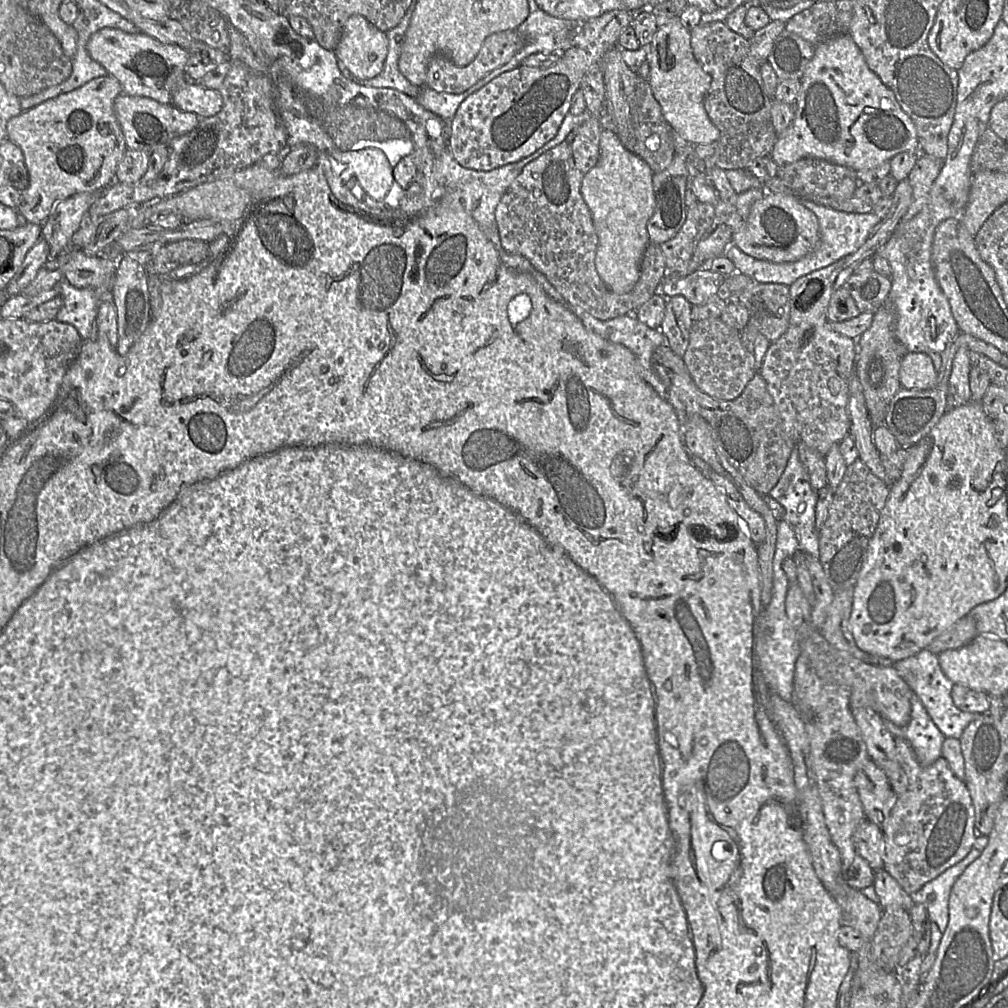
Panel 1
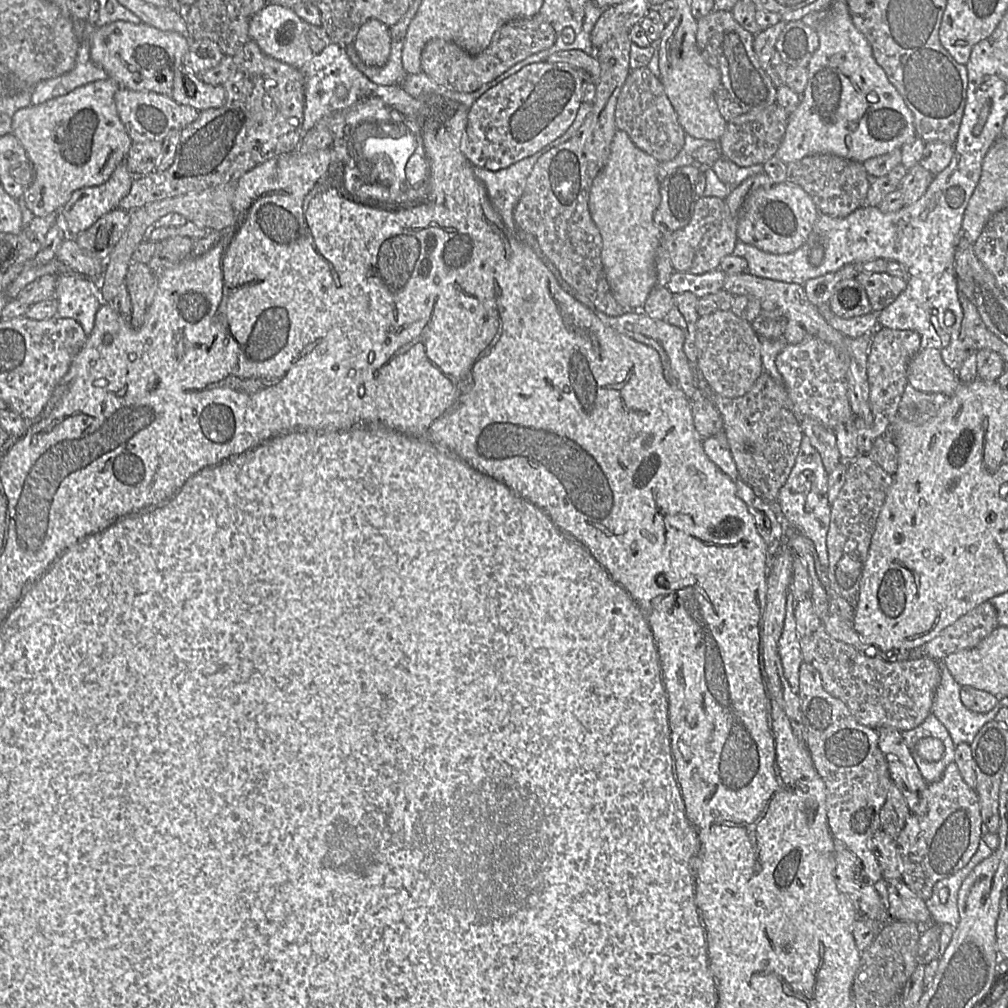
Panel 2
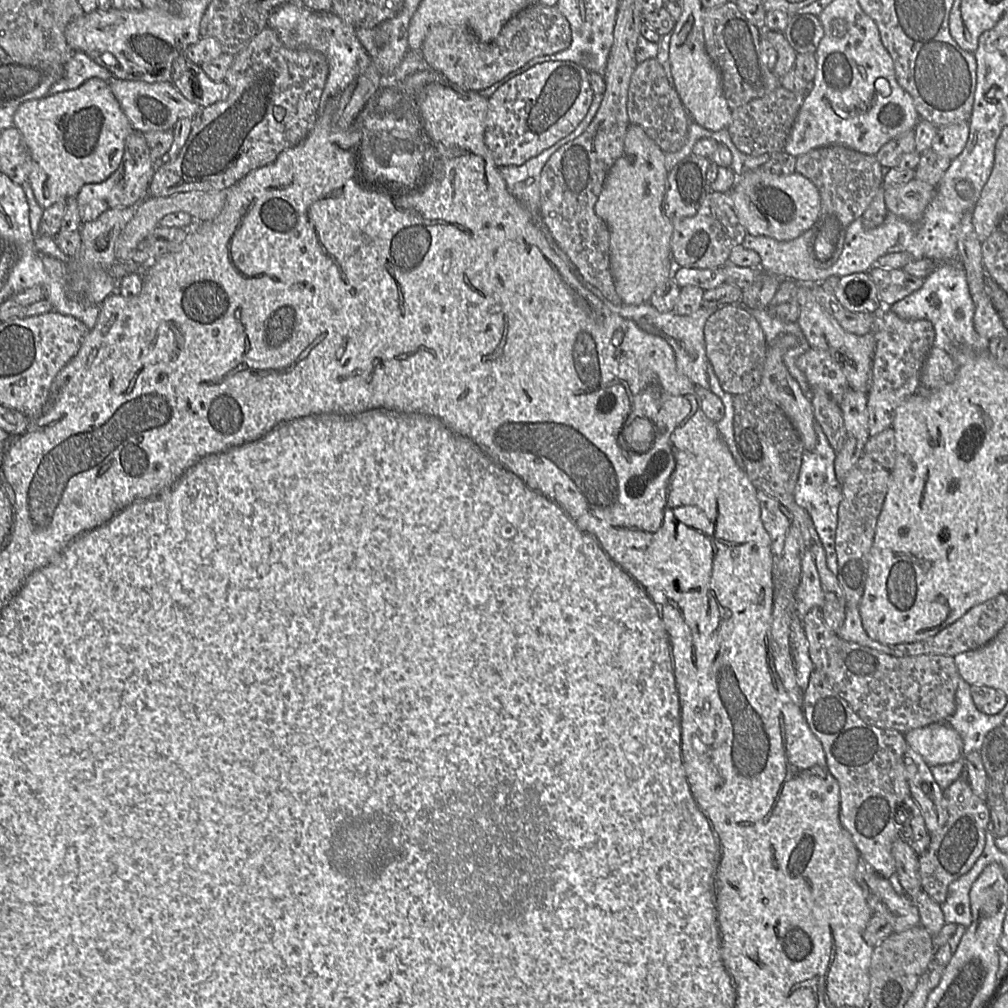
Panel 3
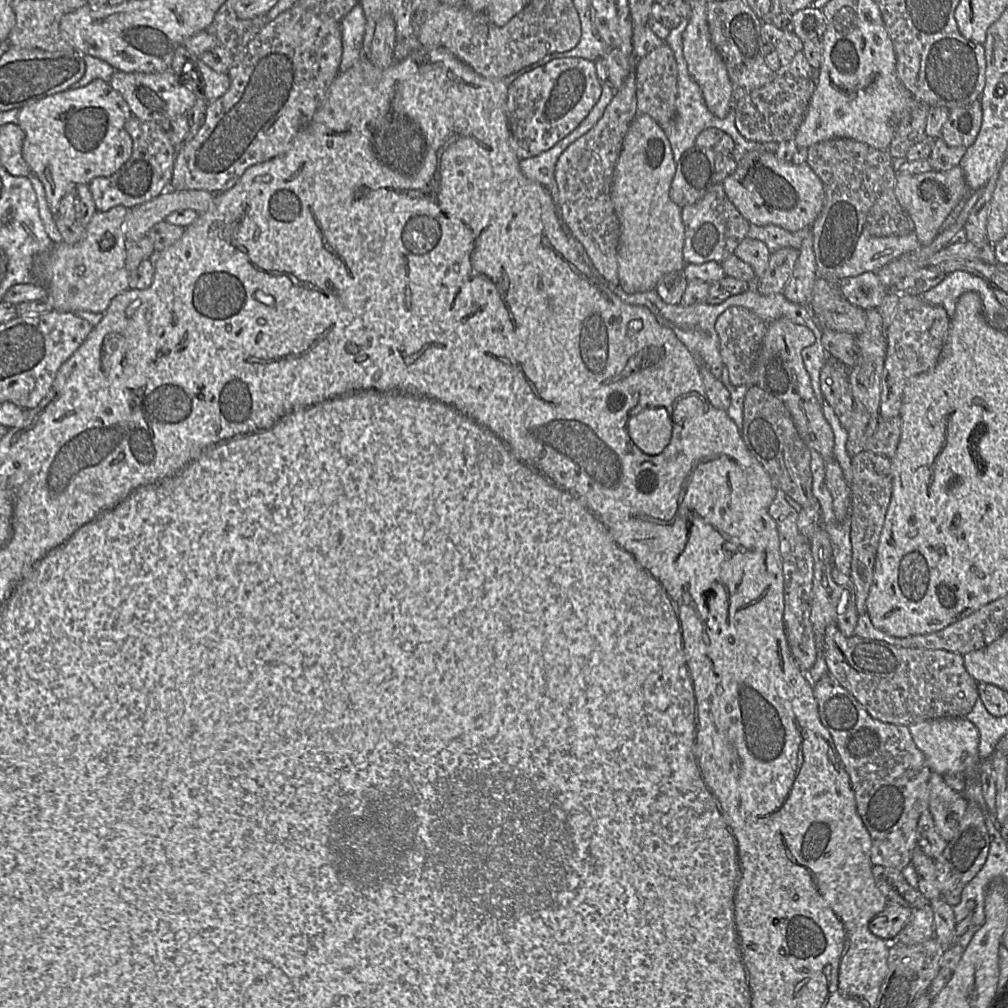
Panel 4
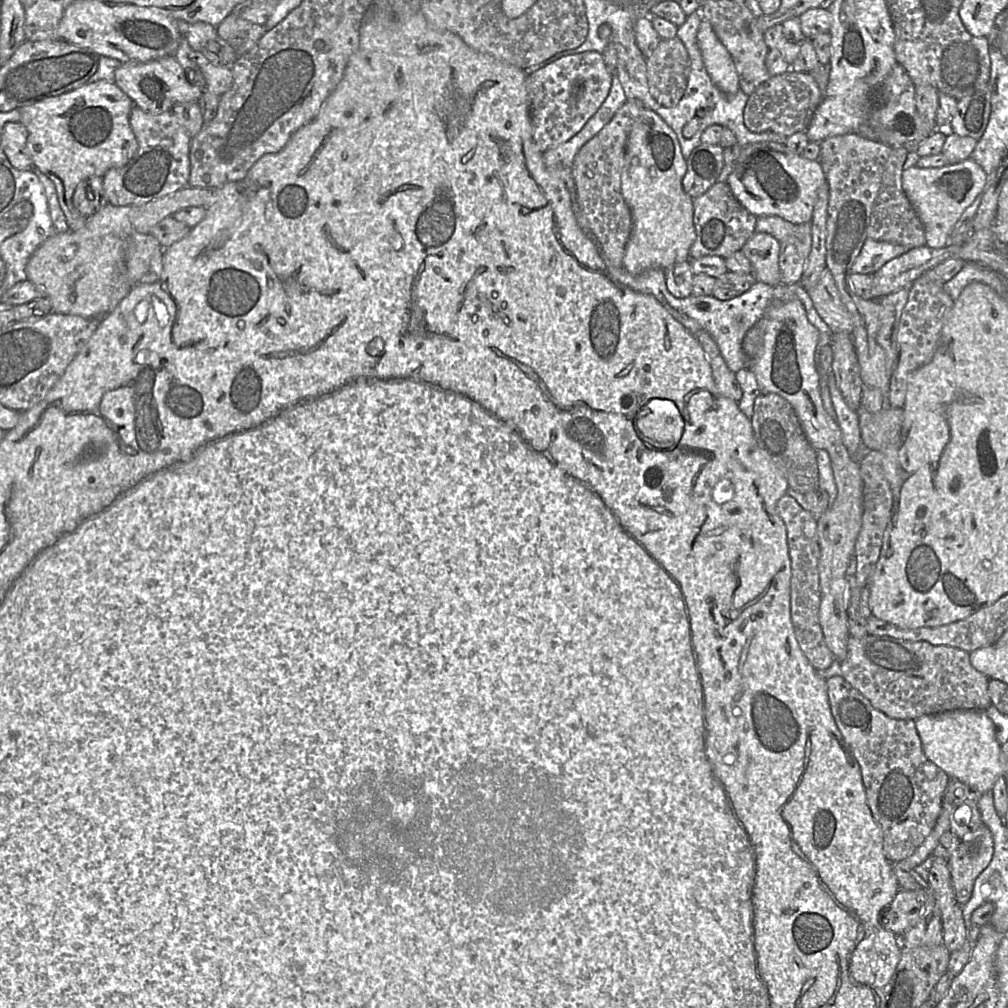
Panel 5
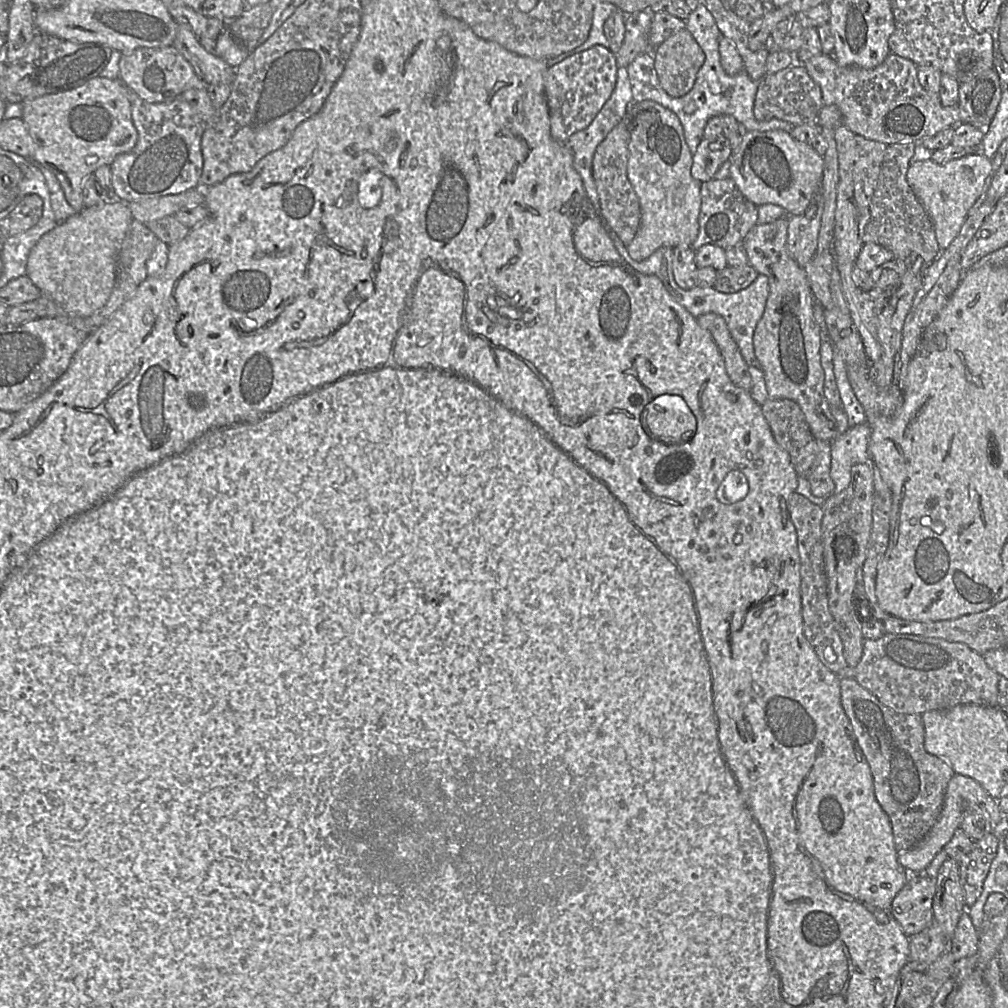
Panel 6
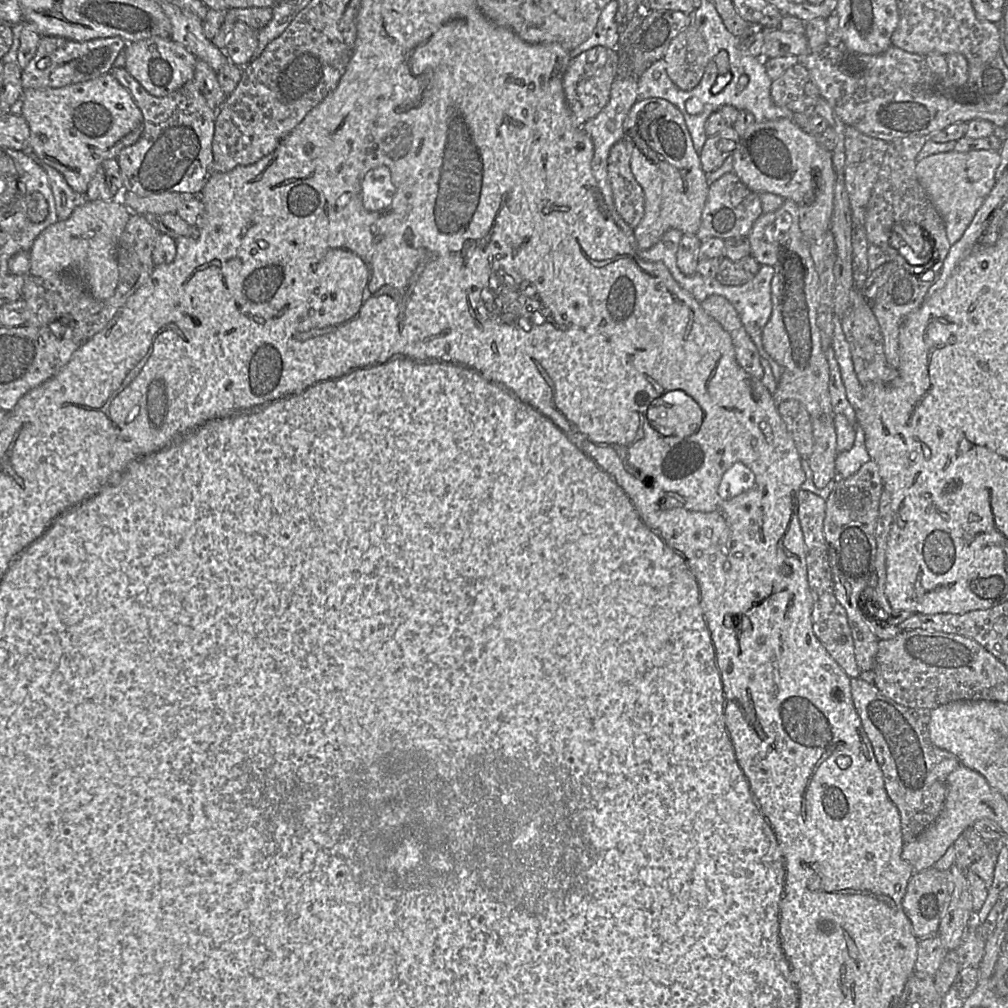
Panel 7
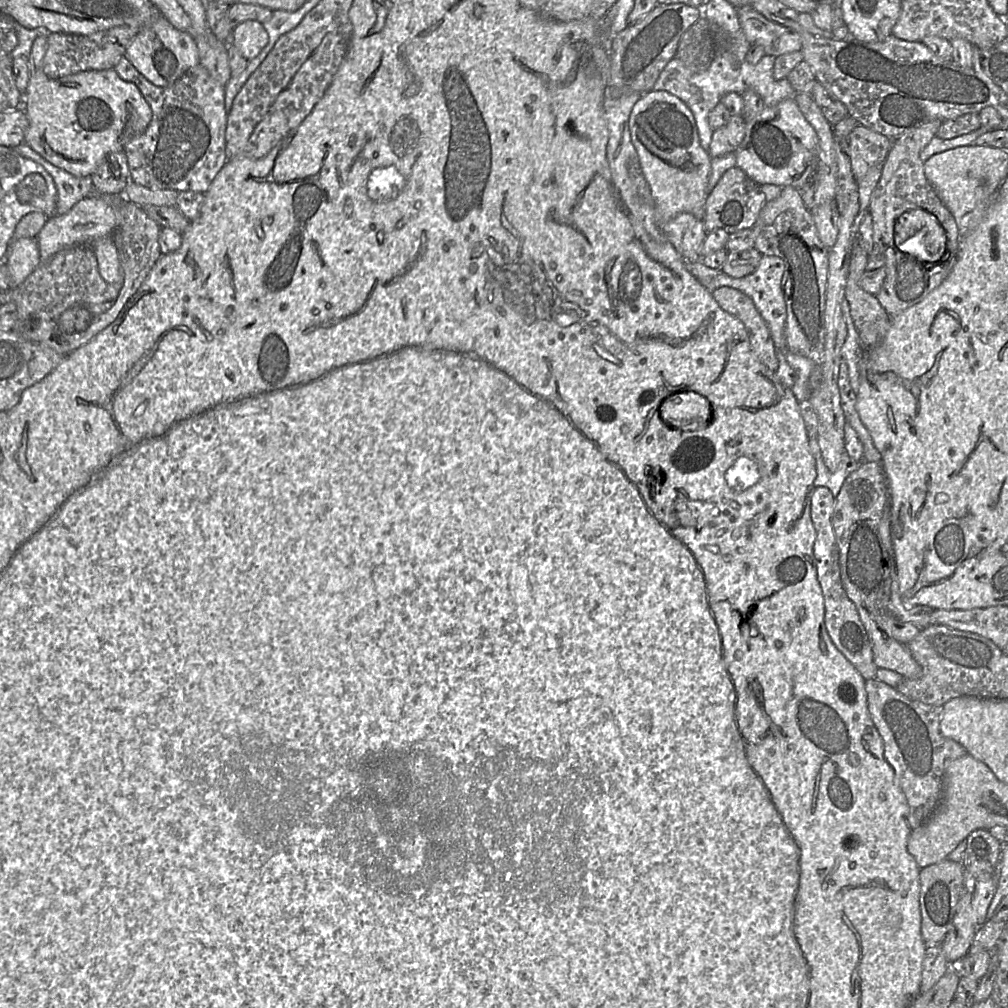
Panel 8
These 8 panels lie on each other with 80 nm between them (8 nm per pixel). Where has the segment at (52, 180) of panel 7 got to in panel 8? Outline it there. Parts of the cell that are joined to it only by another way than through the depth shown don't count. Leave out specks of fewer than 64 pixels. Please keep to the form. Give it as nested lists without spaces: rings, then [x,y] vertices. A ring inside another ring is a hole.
[[[26,142],[13,149],[23,157],[32,159],[43,166],[53,177],[57,188],[56,215],[68,213],[76,203],[94,193],[92,176],[77,177],[62,168],[54,166]]]

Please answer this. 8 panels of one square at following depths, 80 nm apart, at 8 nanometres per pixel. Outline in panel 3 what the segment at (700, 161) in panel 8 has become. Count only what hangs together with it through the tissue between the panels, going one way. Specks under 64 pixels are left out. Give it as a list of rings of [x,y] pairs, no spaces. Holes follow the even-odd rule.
[[[630,125],[625,136],[623,152],[610,168],[595,204],[596,214],[607,224],[610,231],[611,272],[616,292],[626,305],[649,302],[655,290],[672,276],[675,269],[670,247],[674,226],[662,209],[669,173],[664,162],[665,153],[648,137],[643,128]]]

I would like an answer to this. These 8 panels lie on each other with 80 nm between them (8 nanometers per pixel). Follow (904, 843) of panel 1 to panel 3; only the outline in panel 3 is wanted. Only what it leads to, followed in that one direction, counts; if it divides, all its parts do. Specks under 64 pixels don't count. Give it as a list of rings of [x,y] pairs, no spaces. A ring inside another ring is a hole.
[[[961,776],[949,787],[943,789],[946,801],[947,819],[931,834],[931,841],[925,853],[919,857],[919,879],[922,889],[936,902],[942,904],[948,896],[949,885],[968,873],[983,853],[986,841],[990,811]]]

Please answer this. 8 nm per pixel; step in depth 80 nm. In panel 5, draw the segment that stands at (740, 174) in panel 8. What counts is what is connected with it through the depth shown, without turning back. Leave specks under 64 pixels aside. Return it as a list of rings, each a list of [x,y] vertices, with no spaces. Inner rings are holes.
[[[716,182],[704,194],[693,201],[695,239],[689,248],[689,259],[708,255],[727,258],[741,250],[754,234],[757,217],[749,212],[734,196],[727,182]]]

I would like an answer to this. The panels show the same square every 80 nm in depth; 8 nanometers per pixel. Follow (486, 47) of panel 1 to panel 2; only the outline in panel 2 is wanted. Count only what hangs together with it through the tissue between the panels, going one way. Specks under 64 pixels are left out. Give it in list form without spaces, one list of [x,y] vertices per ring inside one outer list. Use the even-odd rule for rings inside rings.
[[[537,13],[529,18],[507,22],[495,32],[488,47],[477,55],[470,55],[453,42],[432,39],[422,51],[421,69],[437,84],[448,90],[473,92],[528,56],[549,49],[555,42],[555,30]]]

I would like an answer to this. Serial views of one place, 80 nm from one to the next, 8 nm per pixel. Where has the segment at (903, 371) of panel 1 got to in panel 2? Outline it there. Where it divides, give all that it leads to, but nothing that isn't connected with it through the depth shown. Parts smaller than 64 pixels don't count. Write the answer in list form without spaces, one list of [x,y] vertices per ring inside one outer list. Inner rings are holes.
[[[937,349],[920,350],[907,368],[908,385],[925,393],[951,396],[959,385],[957,372],[943,361]]]

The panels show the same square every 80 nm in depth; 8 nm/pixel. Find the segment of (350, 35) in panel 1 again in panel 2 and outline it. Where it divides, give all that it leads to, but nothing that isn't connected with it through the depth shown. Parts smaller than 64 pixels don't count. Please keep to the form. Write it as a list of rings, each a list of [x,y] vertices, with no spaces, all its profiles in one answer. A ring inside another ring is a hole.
[[[369,19],[359,29],[351,46],[359,61],[368,66],[382,66],[390,54],[390,28]]]

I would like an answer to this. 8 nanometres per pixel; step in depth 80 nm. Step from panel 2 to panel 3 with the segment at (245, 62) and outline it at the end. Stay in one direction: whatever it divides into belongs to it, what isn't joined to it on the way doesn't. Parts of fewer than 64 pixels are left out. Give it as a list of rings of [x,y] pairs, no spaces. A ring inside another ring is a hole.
[[[266,26],[234,56],[224,81],[229,86],[226,100],[219,101],[192,118],[191,132],[175,160],[159,164],[148,187],[148,197],[169,197],[191,191],[227,190],[249,172],[276,160],[284,151],[301,143],[313,129],[329,73],[326,57],[308,49],[289,49],[277,32]]]

